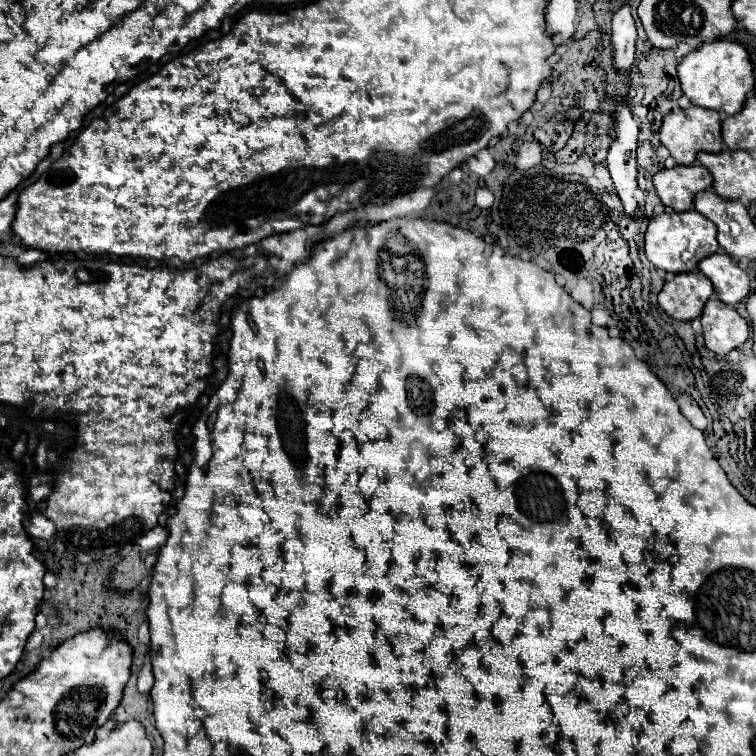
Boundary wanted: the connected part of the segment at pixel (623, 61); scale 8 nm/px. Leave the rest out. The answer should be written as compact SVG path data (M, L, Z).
M622 6L612 18L612 58L618 74L628 74L636 54L636 26L630 14L630 6Z

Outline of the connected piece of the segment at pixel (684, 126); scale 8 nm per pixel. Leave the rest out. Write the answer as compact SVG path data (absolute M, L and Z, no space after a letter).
M690 106L686 110L670 112L660 126L660 142L670 150L670 156L678 164L692 164L696 160L696 152L720 152L722 136L720 136L720 114L716 110L706 110L700 106Z

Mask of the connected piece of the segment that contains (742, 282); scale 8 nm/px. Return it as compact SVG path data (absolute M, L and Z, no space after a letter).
M716 252L704 260L700 260L698 270L708 276L714 286L714 292L724 304L738 304L750 292L750 280L744 270L736 266L732 256L726 252Z

